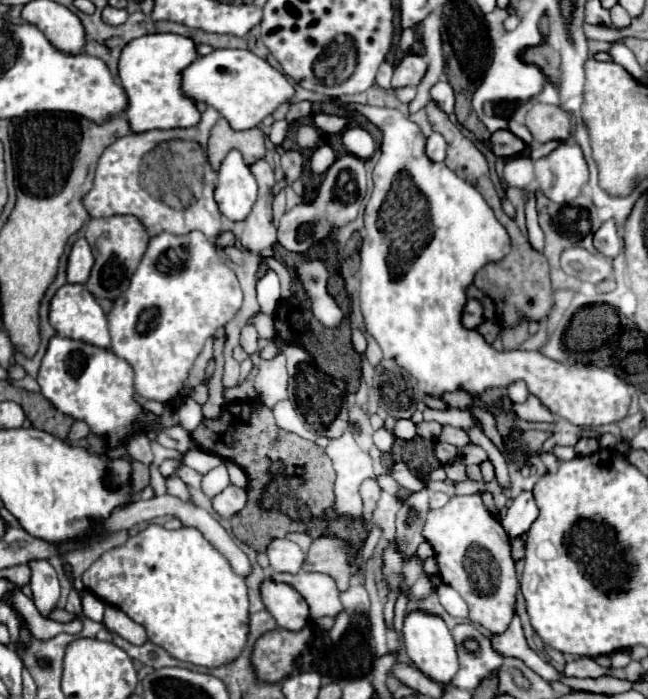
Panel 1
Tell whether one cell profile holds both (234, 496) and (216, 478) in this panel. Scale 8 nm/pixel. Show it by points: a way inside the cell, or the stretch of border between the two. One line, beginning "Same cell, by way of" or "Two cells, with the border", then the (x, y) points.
Two cells, with the border (210, 500), (212, 498), (215, 498), (221, 491), (224, 491), (227, 487), (229, 487), (229, 485), (232, 484)

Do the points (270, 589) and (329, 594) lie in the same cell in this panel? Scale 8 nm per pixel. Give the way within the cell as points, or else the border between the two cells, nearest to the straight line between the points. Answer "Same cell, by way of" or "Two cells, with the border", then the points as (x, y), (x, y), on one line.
Two cells, with the border (271, 575), (273, 579), (295, 587), (303, 596), (303, 599), (305, 599), (309, 606), (310, 620)

